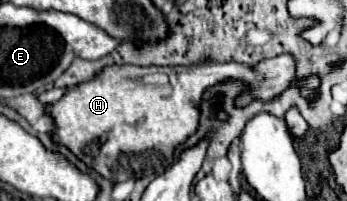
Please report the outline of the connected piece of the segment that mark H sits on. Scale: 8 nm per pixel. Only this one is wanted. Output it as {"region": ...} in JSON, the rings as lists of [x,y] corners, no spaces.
{"region":[[[288,54],[260,60],[256,66],[240,62],[182,66],[182,82],[174,76],[172,68],[108,66],[94,80],[78,84],[78,90],[68,90],[58,102],[48,106],[48,114],[56,124],[52,138],[68,146],[88,168],[94,168],[116,184],[134,176],[158,176],[174,164],[176,150],[198,130],[198,104],[202,102],[206,88],[226,80],[244,82],[246,88],[236,100],[236,106],[240,108],[254,100],[270,102],[292,82],[298,82],[298,92],[312,104],[318,98],[320,88],[318,76],[308,76],[304,80],[296,78],[296,60]]]}

